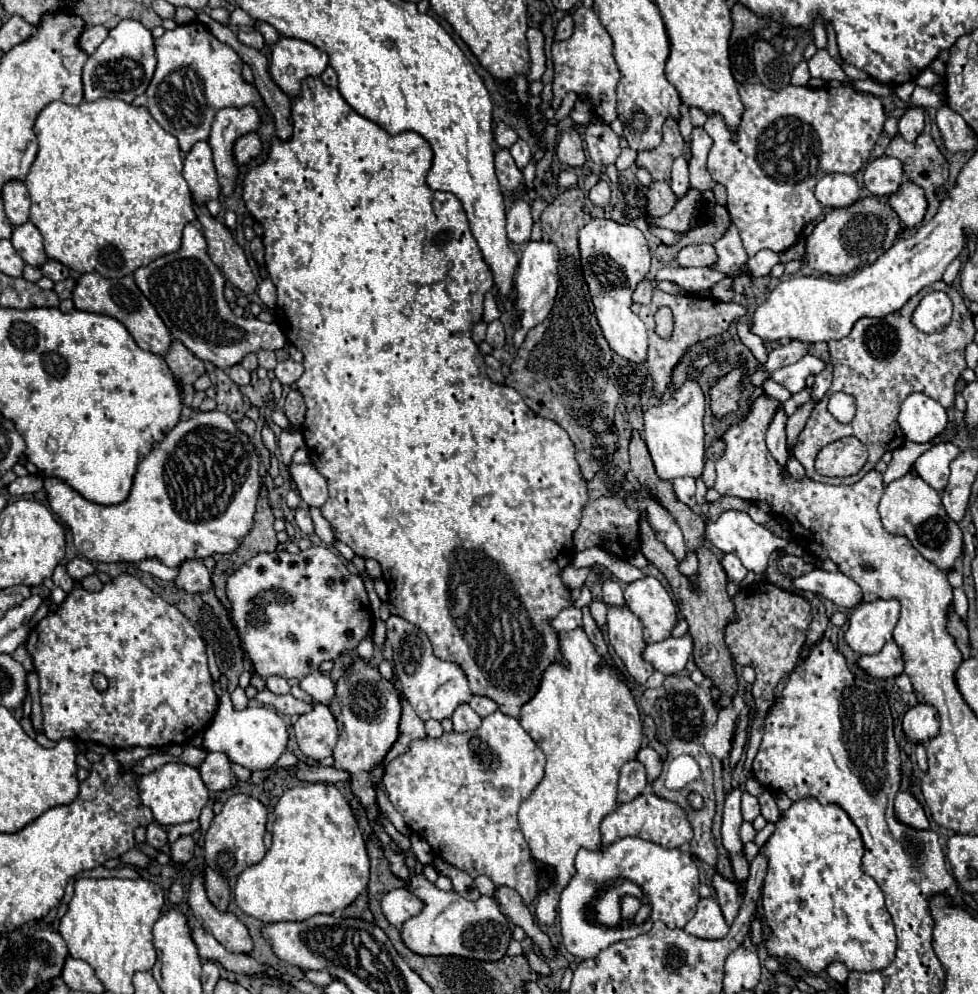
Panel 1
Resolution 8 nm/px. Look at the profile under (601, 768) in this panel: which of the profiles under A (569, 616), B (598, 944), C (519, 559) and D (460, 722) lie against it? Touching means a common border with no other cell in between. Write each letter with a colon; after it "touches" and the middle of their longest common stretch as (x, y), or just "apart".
A: touches (571, 630)
B: touches (574, 872)
C: touches (541, 675)
D: apart

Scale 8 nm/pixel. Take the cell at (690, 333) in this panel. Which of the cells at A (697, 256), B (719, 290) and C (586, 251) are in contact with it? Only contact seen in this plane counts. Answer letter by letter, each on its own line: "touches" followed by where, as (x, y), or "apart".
A: apart
B: touches (720, 300)
C: touches (645, 326)

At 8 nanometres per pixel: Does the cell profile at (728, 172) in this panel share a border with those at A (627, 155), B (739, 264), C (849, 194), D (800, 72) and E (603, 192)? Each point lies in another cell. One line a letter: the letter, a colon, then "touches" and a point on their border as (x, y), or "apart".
A: apart
B: touches (741, 240)
C: touches (821, 178)
D: touches (798, 85)
E: apart

